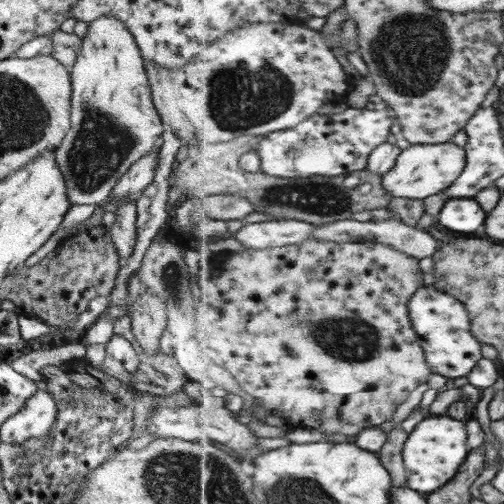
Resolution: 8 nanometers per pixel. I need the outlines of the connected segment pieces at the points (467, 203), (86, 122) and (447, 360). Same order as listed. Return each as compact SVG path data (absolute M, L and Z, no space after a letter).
M463 197L449 200L439 212L438 224L453 232L475 232L487 220L485 210L477 200L463 200Z
M99 16L88 23L87 34L82 38L81 48L69 73L69 81L71 126L52 153L62 172L70 204L101 206L127 168L158 145L165 127L154 109L137 46L123 22L115 20L115 16Z
M425 285L410 300L410 319L418 332L426 352L426 361L437 374L449 381L467 376L483 358L482 342L473 334L472 318L463 302L453 298L437 287Z

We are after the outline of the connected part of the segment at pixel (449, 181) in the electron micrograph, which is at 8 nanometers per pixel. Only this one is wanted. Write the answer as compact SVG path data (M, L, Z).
M447 142L444 144L415 144L402 150L395 168L383 175L383 186L399 198L426 199L449 188L464 172L467 164L465 148Z

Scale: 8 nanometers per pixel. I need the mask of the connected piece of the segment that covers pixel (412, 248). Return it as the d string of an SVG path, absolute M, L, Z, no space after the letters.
M399 218L386 219L379 222L372 221L372 219L365 222L347 219L331 224L318 225L314 230L314 238L332 240L333 242L381 242L419 259L432 257L438 252L440 247L440 241L433 238L429 232L414 225L408 226Z

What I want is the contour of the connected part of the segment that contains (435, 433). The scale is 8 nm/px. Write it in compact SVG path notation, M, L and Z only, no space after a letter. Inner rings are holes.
M448 414L432 415L424 420L425 422L420 422L419 426L416 425L411 431L403 454L409 472L409 488L426 495L442 488L458 474L471 448L465 421L455 420Z

